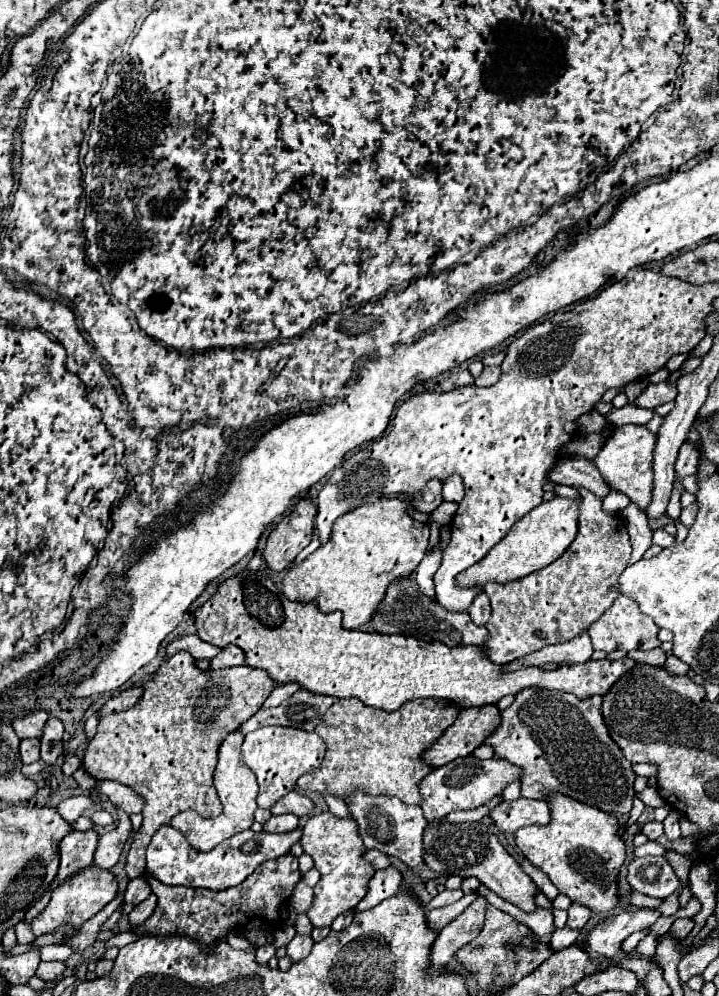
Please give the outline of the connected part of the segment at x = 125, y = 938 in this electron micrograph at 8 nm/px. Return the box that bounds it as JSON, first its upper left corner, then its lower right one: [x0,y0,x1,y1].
[106,932,148,949]

